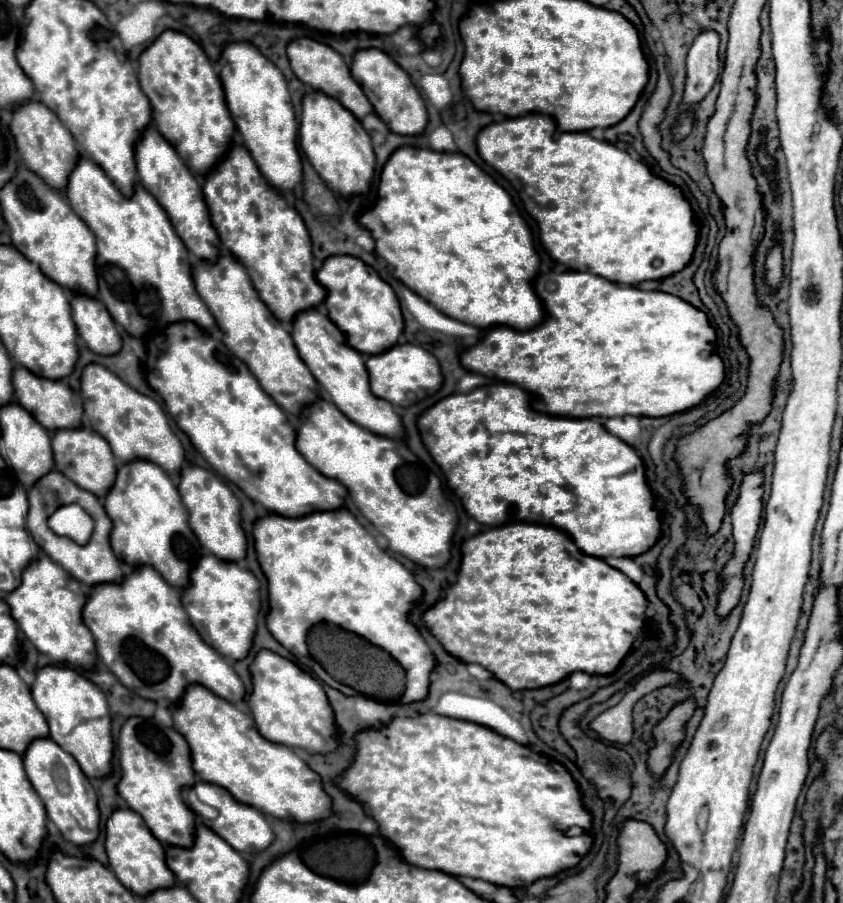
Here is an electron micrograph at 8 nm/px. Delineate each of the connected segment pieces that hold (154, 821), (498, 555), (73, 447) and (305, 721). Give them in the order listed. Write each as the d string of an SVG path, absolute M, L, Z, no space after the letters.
M128 718L118 738L120 782L116 786L130 810L138 812L150 832L168 846L192 846L194 812L182 802L182 788L196 782L190 764L190 748L180 732L156 724L152 718Z
M514 522L514 524L506 524L506 526L484 529L462 544L462 562L460 562L460 570L458 570L454 586L444 590L444 598L440 602L436 602L432 608L426 610L422 614L422 620L428 626L428 630L432 632L432 636L444 646L444 650L448 654L452 654L454 658L458 658L466 664L474 662L474 664L484 666L488 672L494 674L494 678L502 680L510 690L524 690L524 688L542 688L542 686L556 684L576 670L582 670L586 674L610 674L610 672L614 672L616 666L620 664L620 660L628 654L632 642L638 638L638 634L644 626L646 606L648 606L646 596L628 576L624 576L620 570L608 566L600 558L586 556L580 550L576 550L572 540L562 530L550 528L550 526L540 526L540 524Z
M82 426L82 428L62 428L58 432L52 432L52 452L54 452L54 470L74 480L80 488L86 488L96 496L104 496L112 486L118 462L110 452L106 440L102 440L102 436L98 436L94 430Z
M272 650L256 652L254 662L250 664L250 676L252 694L248 698L248 708L254 716L258 732L266 740L302 748L312 754L326 754L336 748L334 714L324 688L316 677Z

